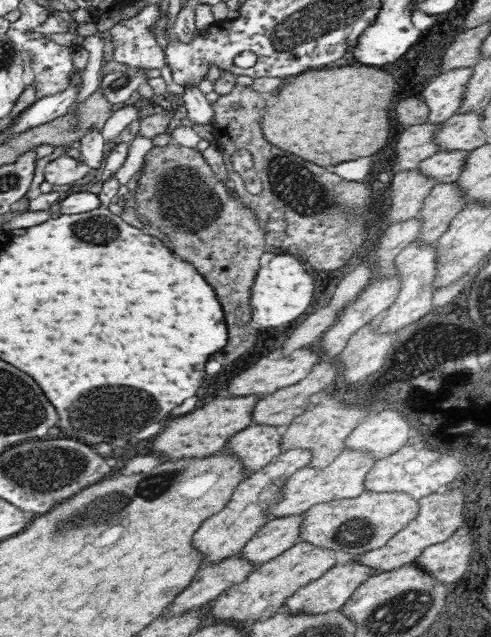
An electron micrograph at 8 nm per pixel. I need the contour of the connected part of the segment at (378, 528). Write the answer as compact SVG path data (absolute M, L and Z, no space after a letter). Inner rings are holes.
M368 493L356 498L320 503L302 514L299 542L356 557L384 547L387 541L418 516L418 501L406 493Z

